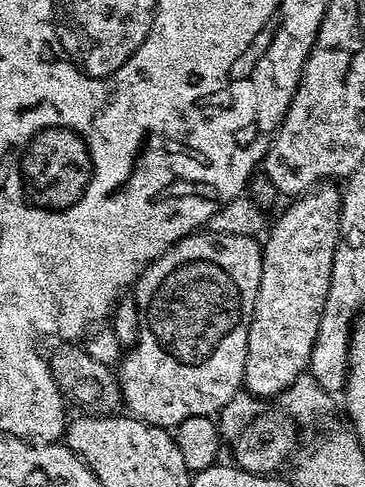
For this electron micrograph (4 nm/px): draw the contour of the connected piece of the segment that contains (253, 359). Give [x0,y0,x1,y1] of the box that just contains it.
[242,181,341,401]

